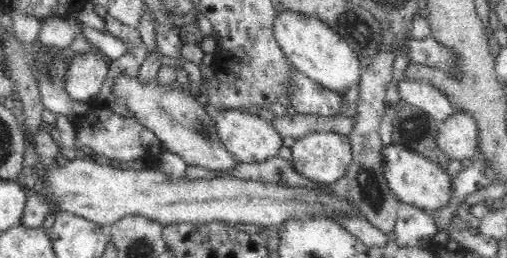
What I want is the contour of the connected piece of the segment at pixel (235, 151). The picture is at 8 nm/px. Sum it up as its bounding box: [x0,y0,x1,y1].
[214,110,283,163]

